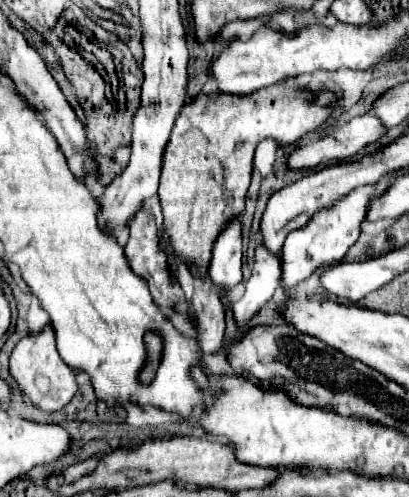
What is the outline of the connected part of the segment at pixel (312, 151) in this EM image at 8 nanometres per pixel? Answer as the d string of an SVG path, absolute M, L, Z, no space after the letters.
M366 113L366 115L362 115L362 117L356 117L356 119L352 119L352 121L344 123L344 125L340 125L340 127L336 127L336 129L334 129L332 133L328 133L326 137L322 137L322 139L318 139L318 141L310 141L310 143L306 143L306 145L294 149L294 151L288 155L286 165L288 165L290 171L304 171L304 169L314 169L314 167L318 167L320 163L344 161L344 159L354 157L354 155L356 155L358 151L362 151L366 145L376 143L384 133L386 133L386 129L382 127L382 123L380 123L376 117L372 117L370 113Z

